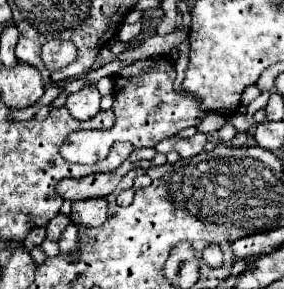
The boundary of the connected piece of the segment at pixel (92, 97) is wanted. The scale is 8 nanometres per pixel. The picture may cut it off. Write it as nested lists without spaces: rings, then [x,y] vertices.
[[[89,85],[83,87],[79,93],[69,95],[65,107],[77,121],[87,121],[99,113],[99,101],[101,101],[99,91],[93,85]]]

